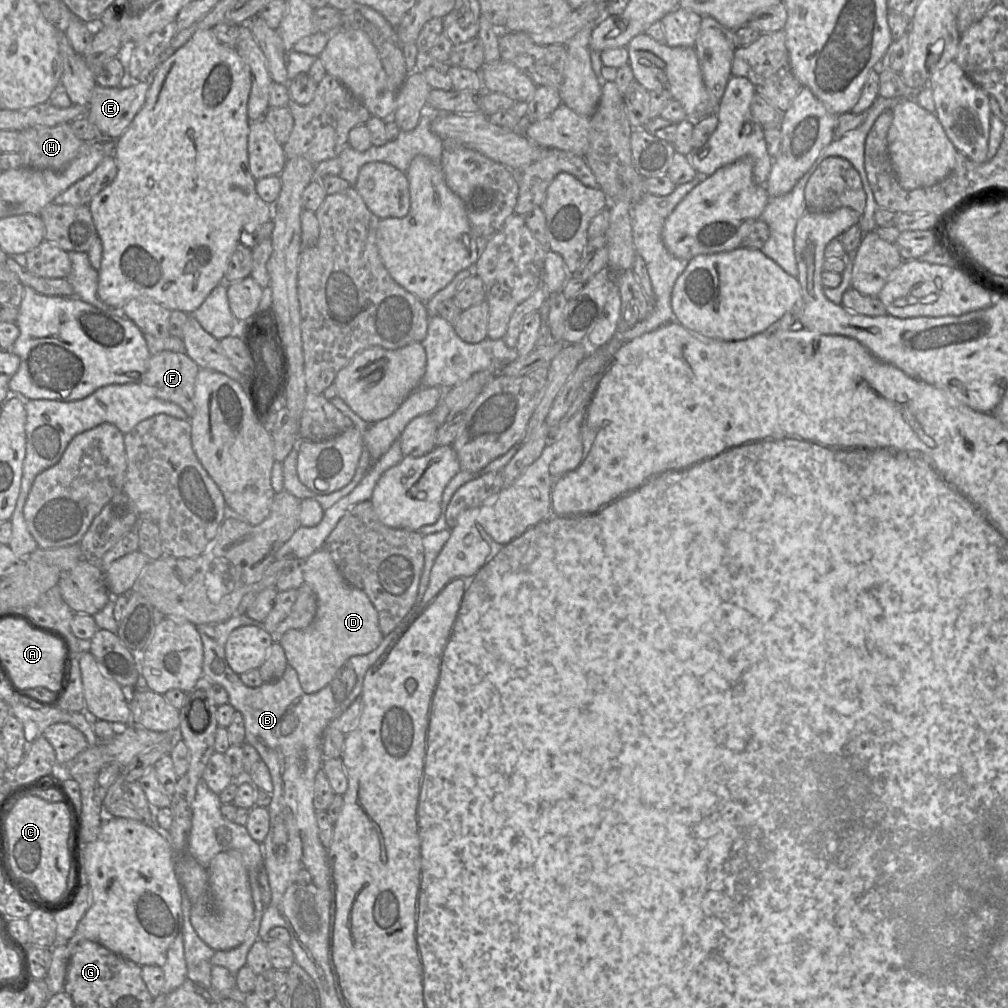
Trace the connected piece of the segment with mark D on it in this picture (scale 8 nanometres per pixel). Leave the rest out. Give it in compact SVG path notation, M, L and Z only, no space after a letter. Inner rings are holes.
M320 549L302 562L304 585L315 594L317 611L307 628L287 631L278 643L284 650L288 666L297 672L301 688L311 694L327 687L349 658L365 655L377 649L384 635L379 628L377 611L368 596L345 581L327 550Z

